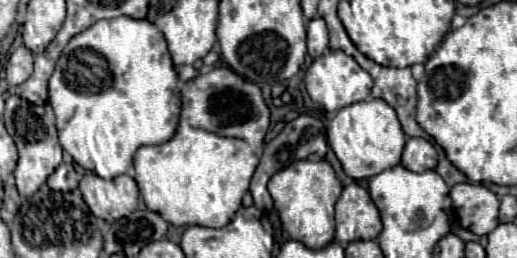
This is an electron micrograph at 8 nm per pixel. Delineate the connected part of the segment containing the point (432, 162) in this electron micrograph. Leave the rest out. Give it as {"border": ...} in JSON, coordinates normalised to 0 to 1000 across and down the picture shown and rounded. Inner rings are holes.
{"border":[[[797,531],[797,539],[785,547],[781,593],[778,593],[778,640],[789,663],[816,671],[816,663],[839,655],[843,647],[843,624],[847,624],[847,593],[836,570],[836,554],[828,554],[824,539]]]}

